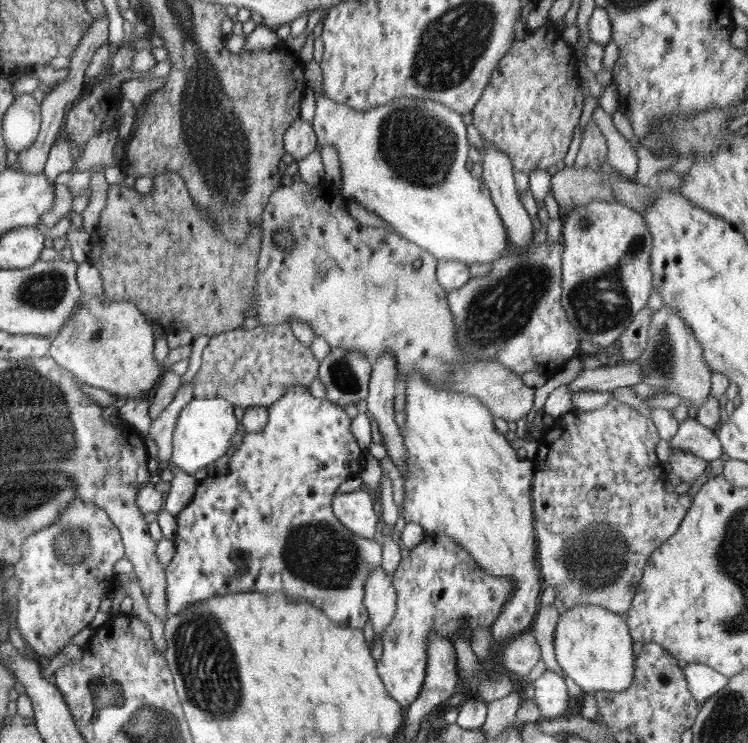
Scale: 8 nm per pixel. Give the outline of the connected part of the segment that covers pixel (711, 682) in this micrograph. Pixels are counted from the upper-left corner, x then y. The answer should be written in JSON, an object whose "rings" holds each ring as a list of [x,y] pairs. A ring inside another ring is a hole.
{"rings":[[[687,664],[683,676],[687,682],[687,692],[697,704],[705,702],[707,698],[723,690],[723,686],[727,686],[727,678],[705,664]]]}

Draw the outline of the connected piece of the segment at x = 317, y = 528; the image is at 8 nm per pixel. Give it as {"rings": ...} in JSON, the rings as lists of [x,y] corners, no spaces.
{"rings":[[[291,386],[279,402],[267,408],[269,420],[265,428],[257,434],[247,434],[243,436],[243,442],[233,454],[229,456],[229,468],[227,476],[215,476],[215,478],[205,478],[199,482],[199,488],[195,490],[195,496],[191,502],[177,514],[177,530],[175,530],[175,554],[171,558],[171,564],[165,568],[167,576],[167,614],[175,616],[181,614],[185,608],[205,602],[207,598],[223,598],[225,594],[243,594],[243,592],[275,592],[275,594],[287,594],[289,598],[297,600],[307,600],[311,606],[317,610],[323,610],[327,618],[339,624],[339,628],[351,628],[351,630],[363,630],[363,626],[369,622],[369,614],[363,602],[365,596],[365,582],[369,580],[369,574],[373,568],[381,568],[383,560],[383,548],[373,540],[373,538],[359,538],[353,536],[347,526],[339,522],[339,518],[333,514],[333,492],[341,482],[347,480],[349,474],[361,472],[361,446],[359,440],[353,434],[351,428],[351,418],[343,412],[343,408],[337,408],[333,404],[327,404],[323,398],[311,396],[311,392],[305,386]]]}

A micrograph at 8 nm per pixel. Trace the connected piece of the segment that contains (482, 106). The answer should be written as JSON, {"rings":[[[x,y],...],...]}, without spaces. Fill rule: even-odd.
{"rings":[[[547,20],[541,28],[527,30],[523,40],[511,44],[471,114],[481,138],[509,158],[513,172],[529,176],[531,170],[553,170],[565,158],[581,108],[583,98],[573,48]]]}

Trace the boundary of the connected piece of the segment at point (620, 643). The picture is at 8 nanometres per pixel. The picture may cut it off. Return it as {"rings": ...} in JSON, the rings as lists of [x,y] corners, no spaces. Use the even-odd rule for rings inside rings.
{"rings":[[[603,606],[565,608],[553,632],[553,654],[565,678],[579,686],[581,692],[619,694],[633,682],[633,640],[625,616],[613,614]]]}

